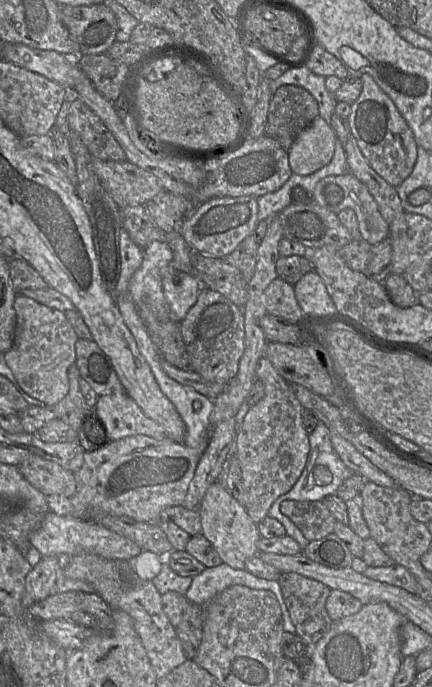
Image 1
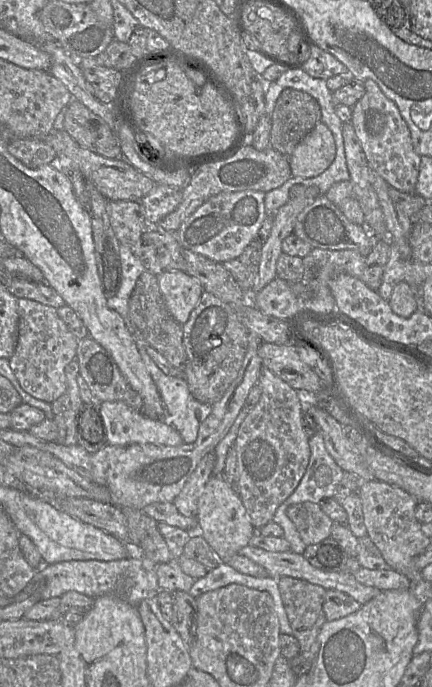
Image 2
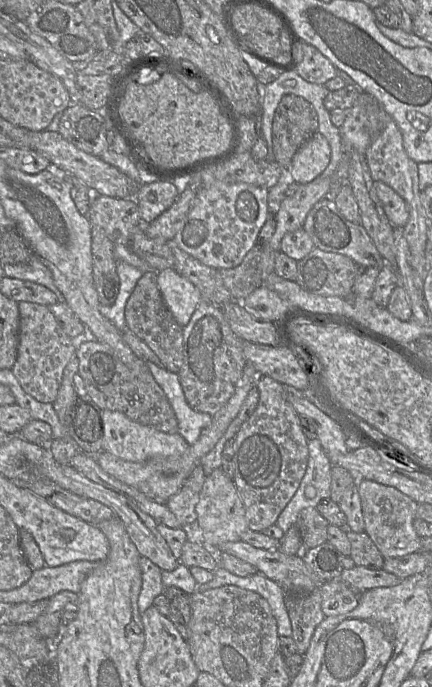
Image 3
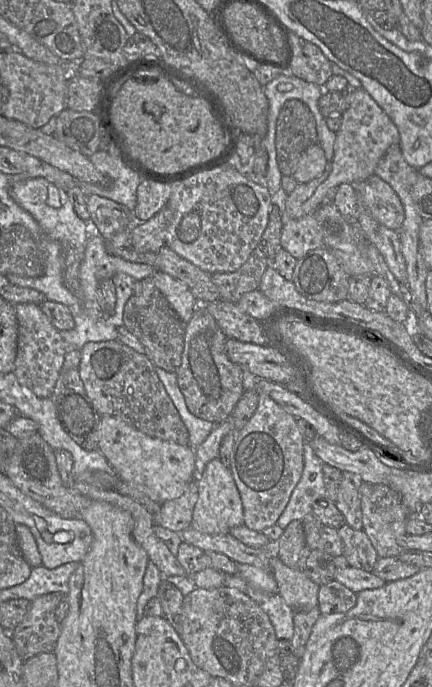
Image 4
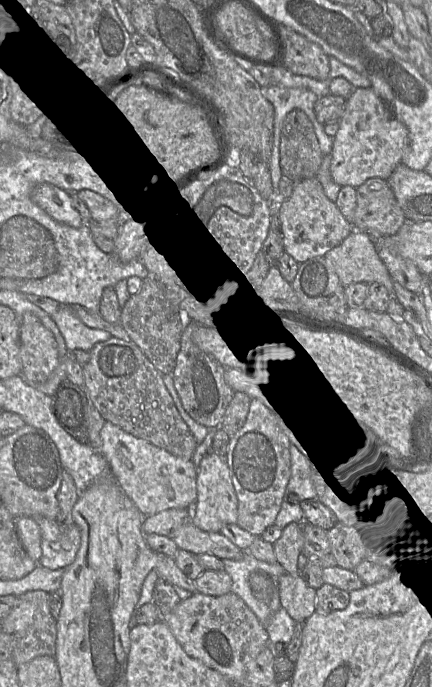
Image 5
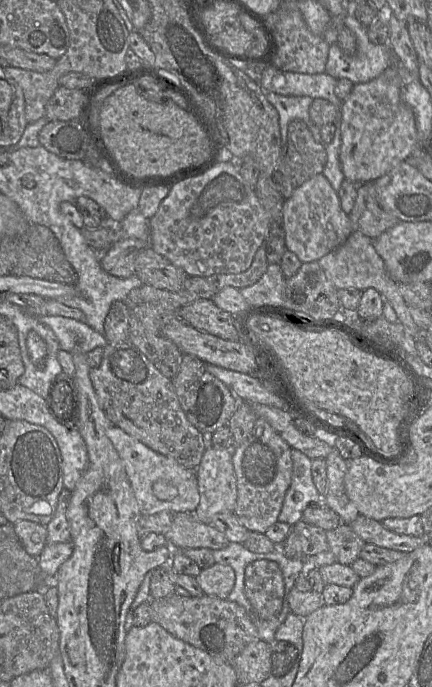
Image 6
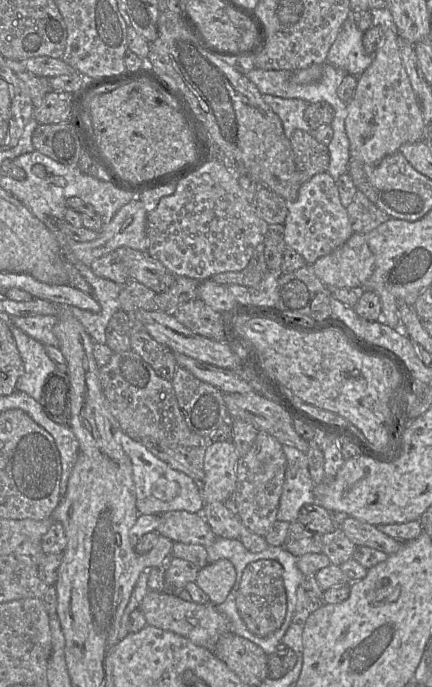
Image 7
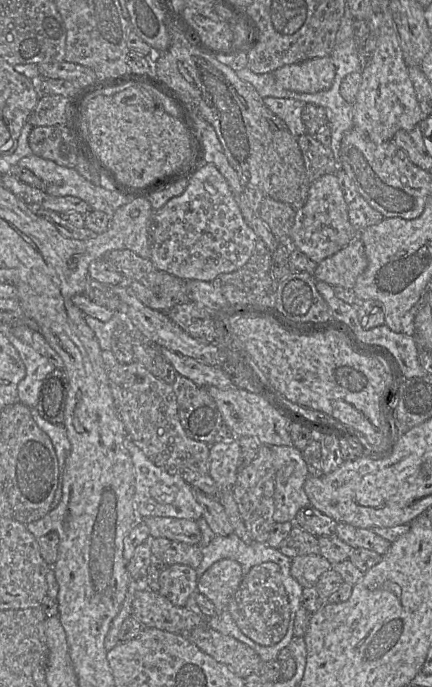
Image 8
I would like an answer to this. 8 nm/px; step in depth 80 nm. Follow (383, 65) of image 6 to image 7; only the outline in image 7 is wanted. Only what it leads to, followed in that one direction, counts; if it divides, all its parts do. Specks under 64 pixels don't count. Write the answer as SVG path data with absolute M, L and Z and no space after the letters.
M352 10L332 44L326 64L359 77L373 62L375 54L368 54L362 43L362 32L353 20Z

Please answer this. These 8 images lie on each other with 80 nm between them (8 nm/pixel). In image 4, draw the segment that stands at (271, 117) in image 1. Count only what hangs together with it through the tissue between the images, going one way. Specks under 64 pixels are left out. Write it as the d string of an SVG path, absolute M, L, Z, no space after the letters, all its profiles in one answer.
M298 99L287 100L276 123L276 157L281 173L292 176L301 154L316 143L316 122L309 107Z

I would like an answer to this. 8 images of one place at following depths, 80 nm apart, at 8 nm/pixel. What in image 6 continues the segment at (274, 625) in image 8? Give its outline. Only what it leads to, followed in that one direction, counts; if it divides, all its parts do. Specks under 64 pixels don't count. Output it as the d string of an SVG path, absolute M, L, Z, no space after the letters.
M270 560L250 563L245 569L245 595L256 615L274 618L282 609L285 585L279 565Z

